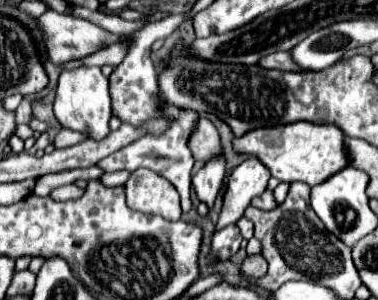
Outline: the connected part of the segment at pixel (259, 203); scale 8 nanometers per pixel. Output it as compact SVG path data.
M267 189L261 197L255 197L255 199L251 201L251 205L253 205L253 207L259 207L259 209L265 209L265 211L277 207L275 197L273 197L273 191L269 191L269 189Z

